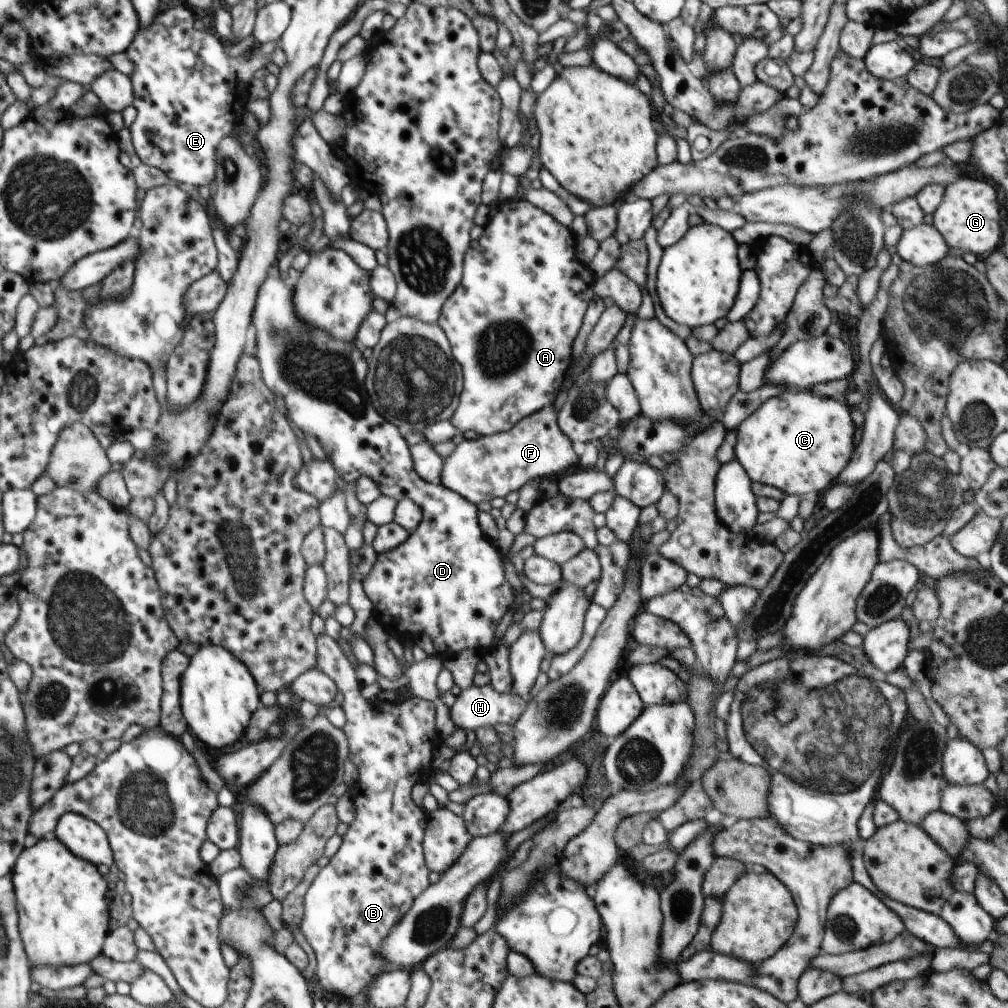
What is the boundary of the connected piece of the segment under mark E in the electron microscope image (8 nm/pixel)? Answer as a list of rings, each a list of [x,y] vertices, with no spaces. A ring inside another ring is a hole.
[[[174,6],[166,10],[160,10],[150,26],[144,26],[142,23],[138,32],[136,32],[136,37],[132,40],[131,46],[128,46],[128,49],[124,52],[134,66],[131,83],[134,87],[135,101],[132,102],[132,105],[136,111],[138,111],[134,122],[128,130],[130,130],[130,134],[132,134],[134,150],[136,150],[136,154],[143,164],[162,170],[174,184],[182,184],[186,185],[186,187],[200,187],[203,185],[213,187],[215,183],[216,148],[218,148],[220,140],[231,135],[237,130],[236,128],[242,122],[247,110],[247,103],[250,100],[248,84],[255,76],[264,74],[267,71],[269,64],[273,61],[271,60],[270,55],[262,55],[258,49],[246,51],[239,56],[230,58],[230,56],[226,54],[226,50],[224,50],[225,43],[222,42],[220,38],[215,34],[209,33],[208,30],[203,31],[194,28],[196,18],[197,17],[193,12],[190,12],[190,10],[183,6]]]

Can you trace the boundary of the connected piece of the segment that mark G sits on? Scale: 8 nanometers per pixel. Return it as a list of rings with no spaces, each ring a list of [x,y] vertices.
[[[961,177],[945,187],[942,202],[933,213],[934,228],[942,234],[949,248],[959,248],[977,256],[990,254],[997,249],[1002,235],[998,189],[989,181]]]

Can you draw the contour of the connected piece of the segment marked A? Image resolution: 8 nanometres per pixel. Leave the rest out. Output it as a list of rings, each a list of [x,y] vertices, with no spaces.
[[[513,199],[498,203],[497,209],[493,211],[489,221],[484,226],[484,232],[477,240],[470,242],[468,250],[464,254],[463,259],[463,274],[460,284],[450,294],[450,297],[444,302],[438,318],[437,324],[444,330],[448,338],[452,356],[461,367],[463,373],[463,390],[460,394],[458,408],[449,422],[454,424],[455,428],[461,433],[476,432],[481,436],[491,436],[497,433],[504,433],[511,430],[522,418],[530,416],[546,406],[551,406],[557,398],[558,392],[561,390],[561,385],[565,380],[565,375],[569,371],[569,367],[573,362],[573,343],[582,326],[583,318],[590,301],[595,298],[594,284],[596,277],[591,270],[586,267],[576,257],[574,234],[546,214],[544,210],[538,209],[534,204],[524,199]]]

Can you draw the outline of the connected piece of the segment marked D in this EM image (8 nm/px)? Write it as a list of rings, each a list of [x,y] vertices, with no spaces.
[[[268,275],[266,276],[266,280],[260,284],[260,290],[258,290],[258,294],[256,294],[256,304],[254,304],[251,324],[256,328],[255,358],[258,360],[260,374],[262,374],[264,384],[268,386],[268,390],[274,394],[273,396],[279,395],[283,398],[291,421],[294,422],[304,434],[318,439],[322,449],[327,454],[327,458],[332,462],[334,470],[338,471],[340,478],[342,478],[344,482],[357,482],[362,476],[368,476],[368,478],[372,478],[374,483],[380,488],[381,495],[394,498],[394,500],[397,501],[410,499],[415,504],[418,504],[418,507],[422,510],[422,521],[418,524],[416,532],[409,534],[406,540],[404,540],[402,544],[398,544],[394,550],[376,554],[376,562],[374,562],[374,566],[372,566],[372,572],[364,578],[363,588],[367,598],[374,606],[374,620],[382,626],[382,630],[384,630],[386,634],[389,634],[391,638],[397,640],[408,639],[415,642],[423,635],[428,635],[432,640],[434,650],[436,650],[435,654],[442,660],[451,659],[458,654],[458,652],[462,652],[462,650],[474,650],[480,655],[485,651],[491,651],[496,644],[495,629],[498,628],[498,624],[500,624],[500,620],[504,618],[506,611],[516,606],[516,592],[514,592],[514,588],[510,586],[510,582],[506,580],[506,572],[504,572],[504,562],[501,552],[496,547],[495,542],[486,537],[484,532],[482,532],[482,528],[480,528],[477,506],[471,504],[466,498],[462,498],[460,494],[456,494],[456,492],[452,492],[452,490],[445,488],[441,483],[431,484],[418,477],[413,466],[410,447],[404,436],[400,435],[398,428],[382,418],[382,416],[376,412],[374,406],[372,406],[371,398],[365,386],[365,379],[368,370],[371,368],[371,365],[369,365],[370,363],[366,361],[362,352],[357,348],[354,342],[342,342],[342,340],[336,340],[336,338],[332,338],[330,334],[326,334],[324,330],[305,326],[304,322],[296,316],[296,310],[294,310],[294,302],[292,302],[294,289],[293,282],[289,282],[286,279],[284,280],[281,276],[272,277]]]

